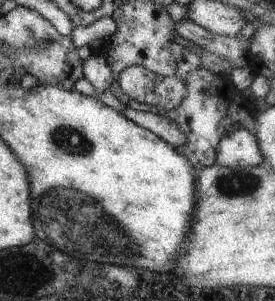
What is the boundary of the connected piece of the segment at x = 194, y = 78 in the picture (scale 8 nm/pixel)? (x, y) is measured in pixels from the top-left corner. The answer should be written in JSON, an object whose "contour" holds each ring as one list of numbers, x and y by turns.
{"contour":[[204,67,197,69,186,75,185,80,187,83,186,97,183,97,182,103,177,108,168,112,133,100,122,91,116,79,112,82,110,89,125,107,162,114,176,121,179,130,185,135,185,142,176,146,176,151,188,159,194,171,199,173,215,163,217,143,221,137,239,129,251,131,253,134,257,133,258,110,254,99,245,98,241,91,232,84,230,77,215,74,211,69]]}

